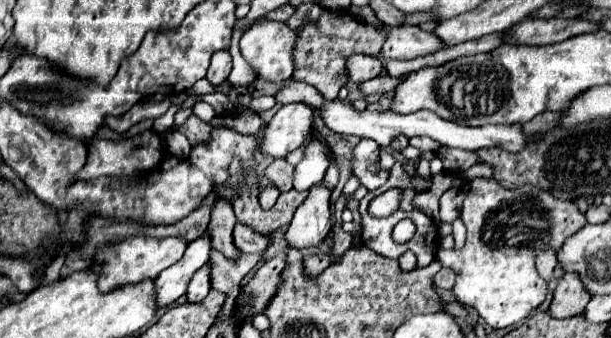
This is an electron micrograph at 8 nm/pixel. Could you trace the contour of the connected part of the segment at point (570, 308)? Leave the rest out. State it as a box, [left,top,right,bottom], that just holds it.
[550,273,590,319]

